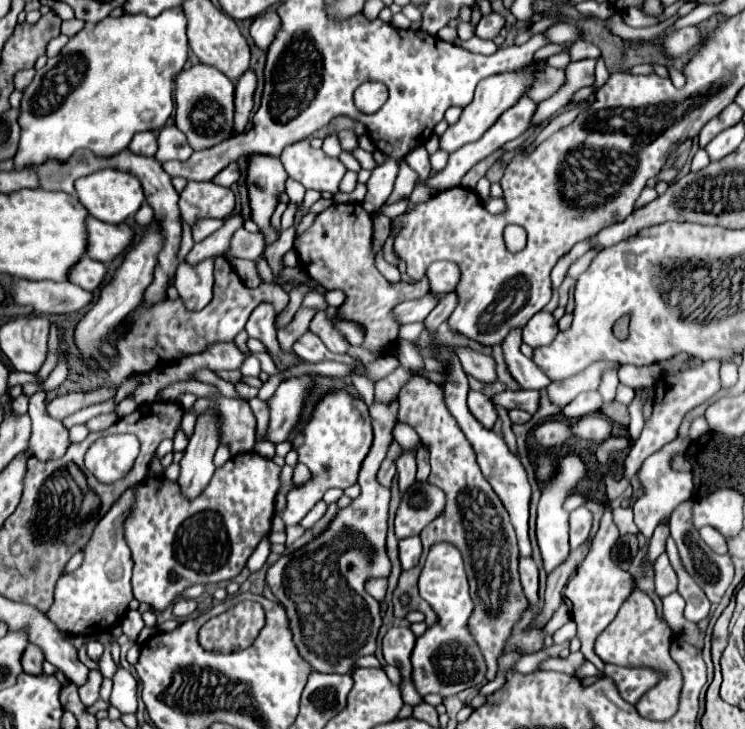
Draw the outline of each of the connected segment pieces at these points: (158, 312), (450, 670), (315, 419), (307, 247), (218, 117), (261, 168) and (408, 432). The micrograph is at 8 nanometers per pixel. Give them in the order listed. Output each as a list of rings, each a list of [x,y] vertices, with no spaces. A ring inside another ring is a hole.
[[[223,256],[215,258],[213,274],[215,274],[213,300],[201,312],[185,310],[181,298],[177,298],[177,300],[165,298],[157,304],[151,304],[149,312],[143,312],[143,314],[137,312],[135,316],[139,316],[139,322],[125,324],[125,326],[129,326],[129,330],[121,332],[121,336],[119,336],[119,332],[115,332],[111,336],[111,340],[115,344],[115,356],[111,358],[111,366],[107,368],[107,374],[115,386],[125,382],[125,378],[129,378],[129,376],[149,374],[155,368],[179,362],[187,354],[203,352],[213,342],[233,340],[245,328],[251,312],[261,302],[273,304],[277,316],[289,304],[289,294],[275,284],[261,284],[257,288],[247,288],[235,274],[229,260]]]
[[[435,544],[427,556],[427,562],[423,566],[423,572],[419,576],[419,594],[425,602],[429,602],[429,606],[433,608],[433,612],[437,614],[437,624],[429,626],[425,630],[423,636],[417,638],[411,662],[413,662],[413,684],[417,688],[417,692],[421,696],[427,694],[439,694],[439,696],[453,696],[459,694],[467,688],[473,686],[481,686],[485,680],[485,672],[487,672],[487,664],[485,658],[473,638],[473,634],[469,632],[469,624],[467,618],[471,618],[473,614],[473,600],[469,596],[469,584],[467,584],[467,576],[465,576],[465,568],[463,568],[463,560],[461,554],[457,552],[457,548],[453,548],[451,544]]]
[[[333,390],[315,404],[311,418],[307,420],[307,424],[303,424],[303,428],[299,428],[291,444],[299,456],[299,462],[311,470],[311,479],[305,486],[287,494],[287,504],[279,514],[285,526],[299,524],[303,516],[315,506],[315,502],[323,498],[323,494],[329,488],[345,490],[357,484],[361,464],[373,444],[369,408],[363,402],[363,398],[355,398],[345,390]]]
[[[331,204],[327,210],[317,214],[313,218],[313,224],[303,234],[299,234],[293,242],[293,248],[297,250],[299,260],[305,272],[309,274],[309,278],[313,278],[315,282],[319,280],[319,284],[326,289],[339,289],[345,292],[347,300],[341,306],[341,310],[349,320],[365,324],[367,334],[365,334],[363,346],[371,352],[381,352],[385,346],[389,346],[389,340],[397,340],[399,326],[393,324],[393,316],[389,316],[389,312],[393,310],[393,304],[399,304],[401,300],[413,300],[417,296],[425,296],[429,292],[429,286],[425,278],[419,282],[405,282],[405,280],[397,284],[387,282],[371,260],[371,246],[373,246],[373,216],[361,204]]]
[[[195,64],[189,70],[183,70],[175,78],[175,114],[177,128],[187,136],[193,150],[213,148],[229,138],[233,138],[233,114],[235,114],[235,84],[217,72],[217,68],[203,68]]]
[[[251,156],[247,172],[247,188],[251,202],[251,220],[259,226],[259,232],[265,236],[265,246],[271,246],[279,232],[273,232],[271,214],[277,206],[277,194],[285,190],[287,172],[279,158],[269,156]]]
[[[397,422],[393,434],[395,434],[395,440],[397,440],[401,446],[405,446],[405,448],[411,448],[411,446],[413,446],[413,448],[419,448],[419,444],[421,444],[417,432],[415,432],[409,424],[405,424],[405,422]]]

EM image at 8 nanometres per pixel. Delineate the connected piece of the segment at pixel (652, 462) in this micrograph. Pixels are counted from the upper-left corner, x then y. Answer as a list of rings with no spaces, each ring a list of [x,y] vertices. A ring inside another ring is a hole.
[[[675,438],[673,442],[665,444],[665,448],[661,448],[661,450],[655,452],[653,456],[649,456],[649,458],[645,460],[645,464],[641,466],[639,480],[641,480],[643,488],[645,488],[645,494],[643,494],[641,498],[637,498],[633,512],[635,512],[635,522],[637,522],[639,530],[641,530],[647,538],[651,538],[651,534],[653,534],[653,530],[657,528],[659,520],[662,520],[665,516],[670,516],[673,510],[681,504],[683,500],[690,499],[694,492],[691,472],[679,472],[669,468],[669,460],[671,460],[675,454],[679,454],[679,452],[683,452],[683,442],[681,442],[679,438]]]

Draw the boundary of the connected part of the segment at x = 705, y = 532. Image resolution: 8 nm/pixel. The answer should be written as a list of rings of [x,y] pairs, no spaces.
[[[701,528],[699,530],[699,534],[701,534],[701,540],[713,550],[713,552],[717,552],[717,554],[727,554],[727,542],[725,542],[725,538],[723,538],[723,534],[719,534],[715,528]]]

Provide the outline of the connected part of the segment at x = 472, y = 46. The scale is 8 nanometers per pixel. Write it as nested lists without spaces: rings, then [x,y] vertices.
[[[473,36],[473,38],[467,40],[467,42],[457,40],[457,46],[465,48],[465,50],[469,50],[469,52],[477,52],[477,54],[493,54],[493,52],[497,50],[497,46],[495,46],[493,42],[483,40],[483,38],[477,38],[477,36]]]

